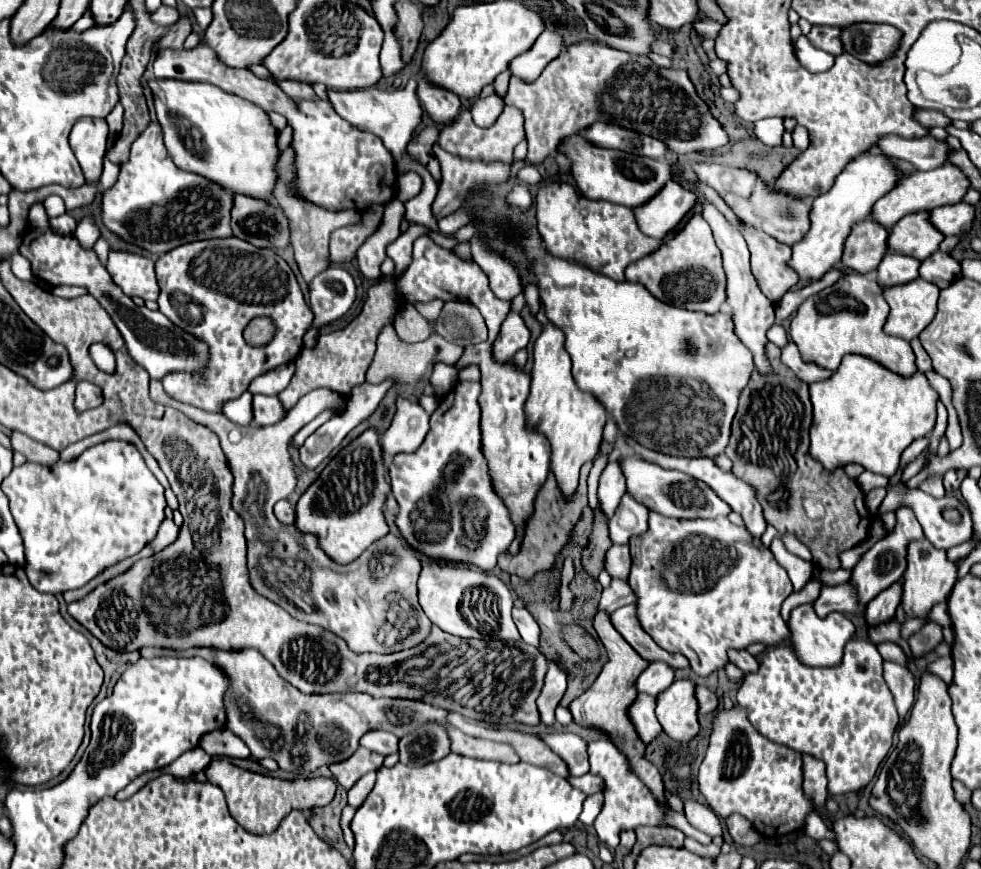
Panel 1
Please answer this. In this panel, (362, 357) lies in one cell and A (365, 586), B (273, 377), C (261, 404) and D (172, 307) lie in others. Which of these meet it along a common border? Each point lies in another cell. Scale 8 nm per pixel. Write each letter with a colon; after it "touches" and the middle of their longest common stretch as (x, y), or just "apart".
A: touches (314, 390)
B: touches (290, 379)
C: touches (282, 402)
D: touches (299, 353)

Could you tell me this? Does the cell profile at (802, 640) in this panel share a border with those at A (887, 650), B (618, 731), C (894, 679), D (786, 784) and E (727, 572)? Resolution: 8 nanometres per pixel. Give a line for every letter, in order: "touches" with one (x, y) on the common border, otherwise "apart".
A: apart
B: apart
C: apart
D: apart
E: touches (787, 631)

